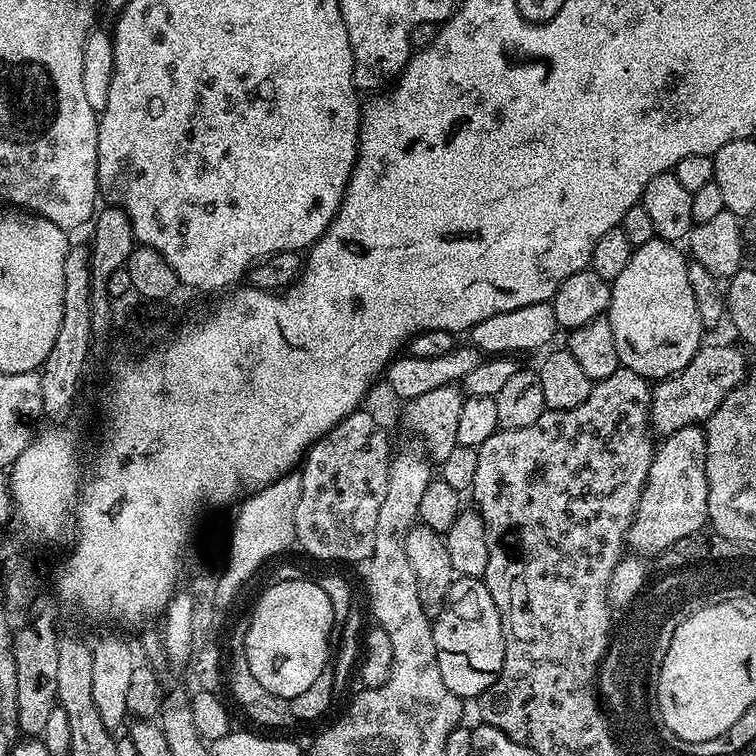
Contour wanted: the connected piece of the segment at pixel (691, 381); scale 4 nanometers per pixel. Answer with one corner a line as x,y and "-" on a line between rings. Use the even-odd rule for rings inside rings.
701,343
700,349
690,358
681,372
657,380
652,384
652,414
650,427
657,437
663,438
691,424
700,426
722,406
728,394
748,375
750,361
728,344

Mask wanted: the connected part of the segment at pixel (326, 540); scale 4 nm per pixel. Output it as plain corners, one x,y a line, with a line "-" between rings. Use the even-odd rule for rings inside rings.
357,410
350,413
338,426
334,426
329,432
317,440
311,448
308,449
299,469
300,493
298,494
298,506
294,506
294,534
296,535
295,543
300,544
300,548
308,556
313,556
316,560
360,560
367,561
374,550
374,530
378,526
378,510
382,510
382,502
386,502
386,486
390,482
390,466
394,448
388,445
388,432
365,410

